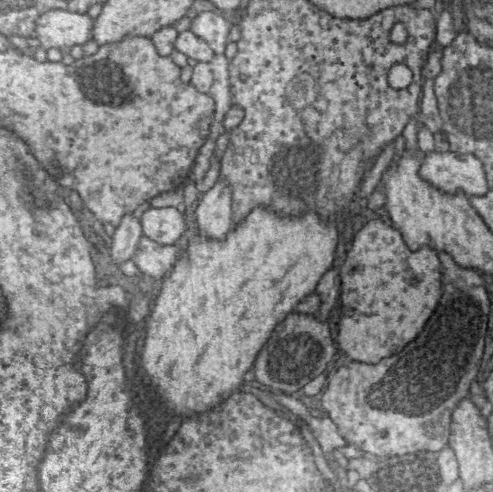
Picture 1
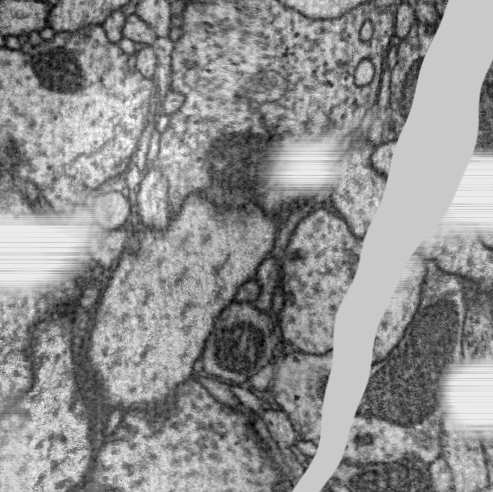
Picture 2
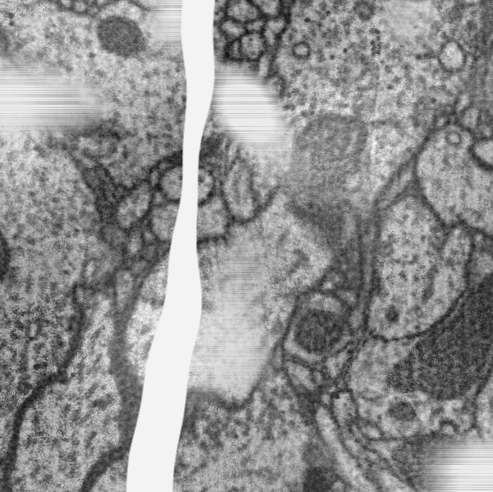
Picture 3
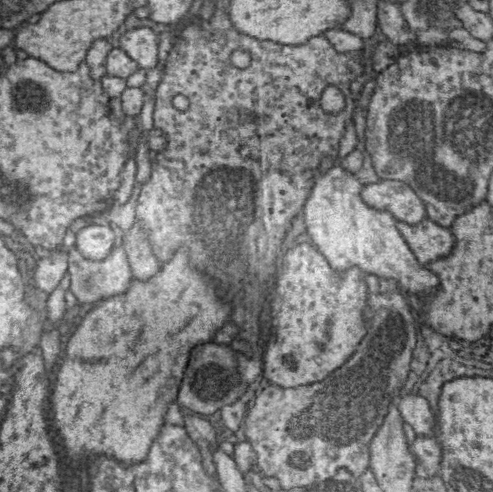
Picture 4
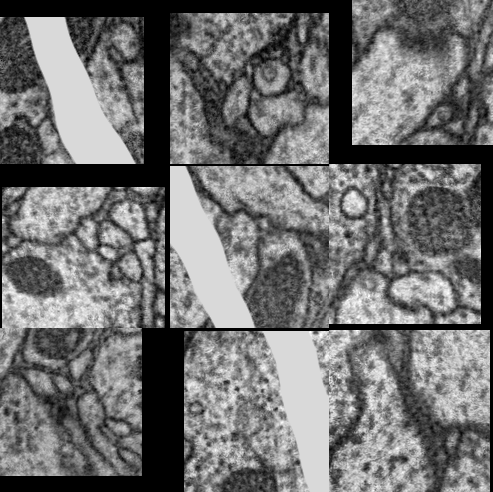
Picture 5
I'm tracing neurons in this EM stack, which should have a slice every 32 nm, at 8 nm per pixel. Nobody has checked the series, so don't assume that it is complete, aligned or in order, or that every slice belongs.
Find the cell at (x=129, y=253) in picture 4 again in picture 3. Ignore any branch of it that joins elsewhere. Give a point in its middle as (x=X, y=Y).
(x=236, y=186)

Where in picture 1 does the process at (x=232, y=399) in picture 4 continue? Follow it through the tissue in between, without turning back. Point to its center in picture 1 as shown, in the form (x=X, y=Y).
(x=302, y=348)

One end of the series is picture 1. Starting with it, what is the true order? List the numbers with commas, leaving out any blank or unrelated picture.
1, 2, 5, 3, 4

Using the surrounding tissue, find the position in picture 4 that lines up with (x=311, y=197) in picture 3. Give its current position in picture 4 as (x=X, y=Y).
(x=213, y=250)

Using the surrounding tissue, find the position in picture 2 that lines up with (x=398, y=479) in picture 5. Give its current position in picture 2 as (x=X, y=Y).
(x=56, y=457)

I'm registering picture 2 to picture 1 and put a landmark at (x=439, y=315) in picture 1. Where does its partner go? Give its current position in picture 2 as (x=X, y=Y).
(x=418, y=321)

